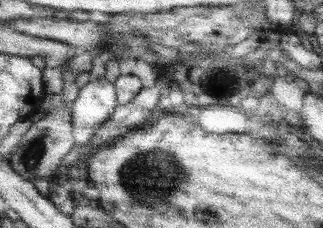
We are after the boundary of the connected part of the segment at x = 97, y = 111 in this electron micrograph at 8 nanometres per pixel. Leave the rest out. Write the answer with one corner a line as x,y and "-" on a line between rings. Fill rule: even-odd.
104,77
94,79
79,88
78,96
72,102
73,124
98,128
110,119
118,106
114,82
110,83

